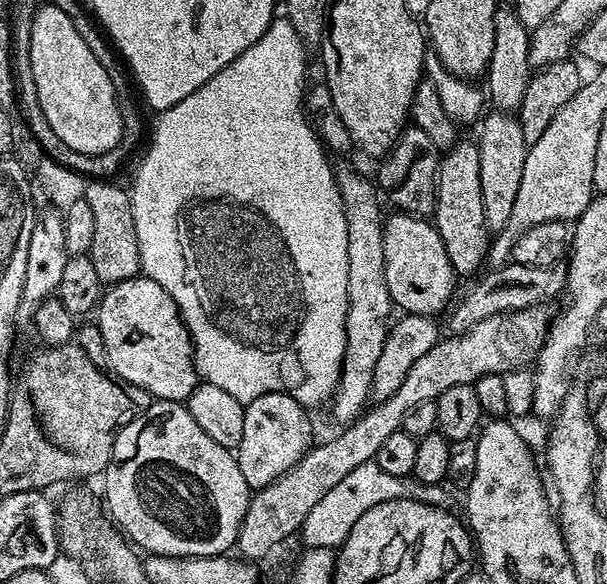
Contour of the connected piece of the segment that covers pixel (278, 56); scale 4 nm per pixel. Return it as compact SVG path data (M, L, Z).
M285 16L275 17L269 28L264 32L264 36L260 36L260 40L256 40L256 44L252 44L252 48L240 52L240 56L236 56L236 60L232 60L232 64L228 64L223 70L216 72L216 76L212 76L212 80L208 80L208 84L200 84L200 88L196 88L196 92L192 92L192 96L184 96L184 100L180 100L180 104L161 111L157 115L158 123L154 126L154 135L150 138L150 147L147 148L146 155L143 156L142 163L139 164L138 171L134 174L134 187L129 187L128 190L132 204L132 220L136 220L136 240L140 244L141 273L145 277L156 280L156 284L160 284L160 288L164 288L164 292L168 292L168 296L172 296L172 300L176 300L178 310L182 313L182 319L186 322L186 327L190 333L190 339L194 342L194 367L199 379L208 384L216 384L216 388L221 388L222 391L228 392L231 396L236 396L236 400L240 400L244 404L256 400L256 396L264 396L268 392L280 392L292 396L300 405L307 408L318 406L325 398L327 401L337 390L338 377L342 375L342 361L346 355L348 228L344 220L344 208L342 207L342 197L338 191L335 167L330 167L329 160L322 155L322 150L324 151L323 143L304 113L304 87L307 85L306 53L308 53L307 47L300 40L296 28L292 28L289 18Z

